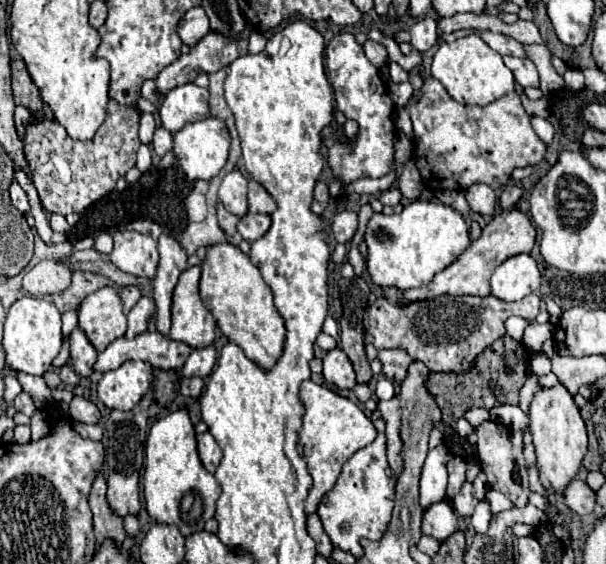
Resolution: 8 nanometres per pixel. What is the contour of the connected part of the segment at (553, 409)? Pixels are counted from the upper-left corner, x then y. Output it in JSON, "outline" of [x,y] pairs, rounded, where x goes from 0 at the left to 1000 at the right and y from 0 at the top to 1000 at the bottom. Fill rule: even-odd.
{"outline":[[[921,681],[914,688],[901,688],[881,699],[871,738],[875,738],[875,770],[881,777],[891,855],[908,876],[931,876],[941,851],[954,840],[960,812],[970,798],[970,773],[964,745],[957,741],[957,727],[947,716],[944,699],[927,681]]]}

